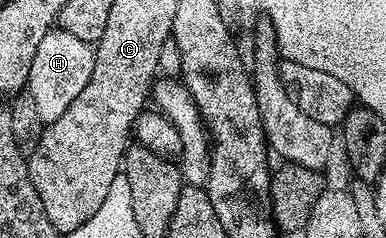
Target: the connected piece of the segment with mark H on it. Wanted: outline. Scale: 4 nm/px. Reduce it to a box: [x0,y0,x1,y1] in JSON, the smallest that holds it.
[28,29,93,124]

